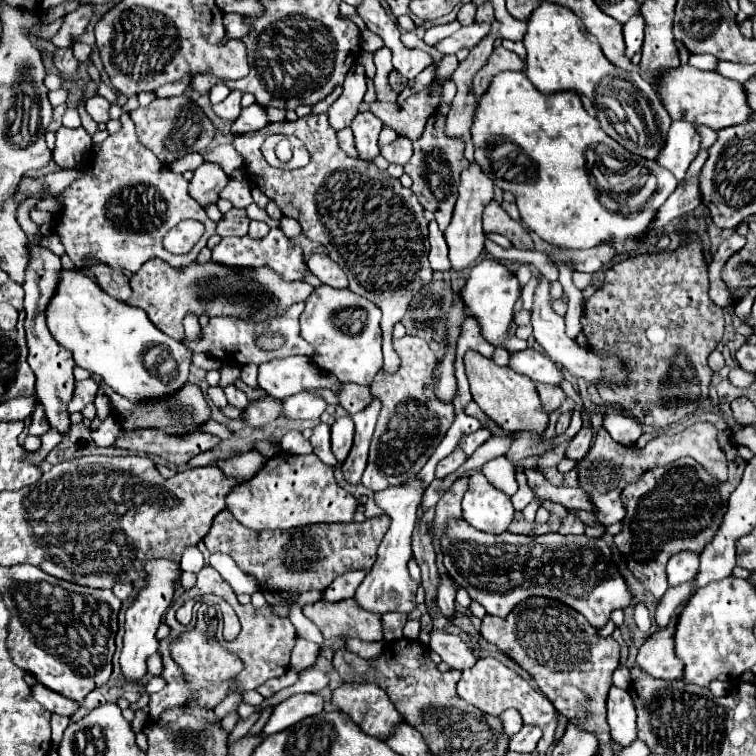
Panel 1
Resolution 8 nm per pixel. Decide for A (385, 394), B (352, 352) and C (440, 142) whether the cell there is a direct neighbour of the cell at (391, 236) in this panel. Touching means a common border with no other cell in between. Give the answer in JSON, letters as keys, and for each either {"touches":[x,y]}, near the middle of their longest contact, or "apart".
{"A":{"touches":[399,363]},"B":{"touches":[379,323]},"C":{"touches":[417,198]}}

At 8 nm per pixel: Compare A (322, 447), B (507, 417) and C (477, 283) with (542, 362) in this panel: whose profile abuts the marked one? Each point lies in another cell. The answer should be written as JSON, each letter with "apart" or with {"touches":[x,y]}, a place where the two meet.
{"A":"apart","B":{"touches":[521,374]},"C":{"touches":[518,350]}}

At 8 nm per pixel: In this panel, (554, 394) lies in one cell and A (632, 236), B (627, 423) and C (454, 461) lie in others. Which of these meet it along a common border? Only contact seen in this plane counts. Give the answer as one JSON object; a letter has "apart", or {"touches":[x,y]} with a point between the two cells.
{"A":"apart","B":"apart","C":"apart"}

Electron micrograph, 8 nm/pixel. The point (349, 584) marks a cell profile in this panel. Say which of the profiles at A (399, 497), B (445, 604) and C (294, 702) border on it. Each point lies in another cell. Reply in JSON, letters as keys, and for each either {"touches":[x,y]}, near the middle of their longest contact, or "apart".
{"A":{"touches":[359,585]},"B":"apart","C":"apart"}

